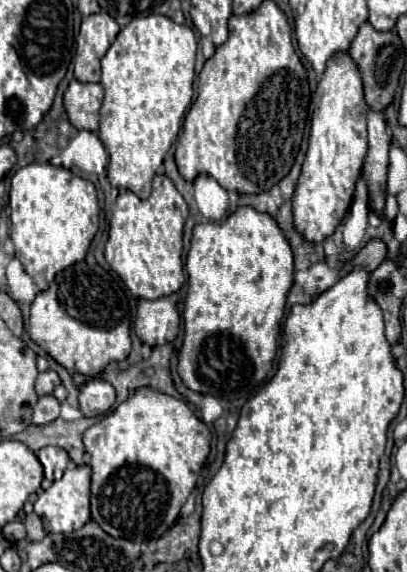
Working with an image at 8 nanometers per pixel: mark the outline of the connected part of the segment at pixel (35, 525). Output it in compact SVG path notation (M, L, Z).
M32 512L32 514L28 514L28 516L26 516L24 526L26 526L26 532L28 532L28 540L30 540L30 542L42 540L42 538L46 536L44 522L42 522L42 518L40 518L36 512Z

